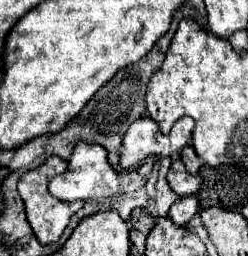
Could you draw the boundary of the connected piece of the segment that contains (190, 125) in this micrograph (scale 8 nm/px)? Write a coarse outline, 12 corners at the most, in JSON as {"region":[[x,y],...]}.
{"region":[[144,115],[124,133],[120,165],[172,157],[190,145],[194,119],[178,119],[168,135]]}

